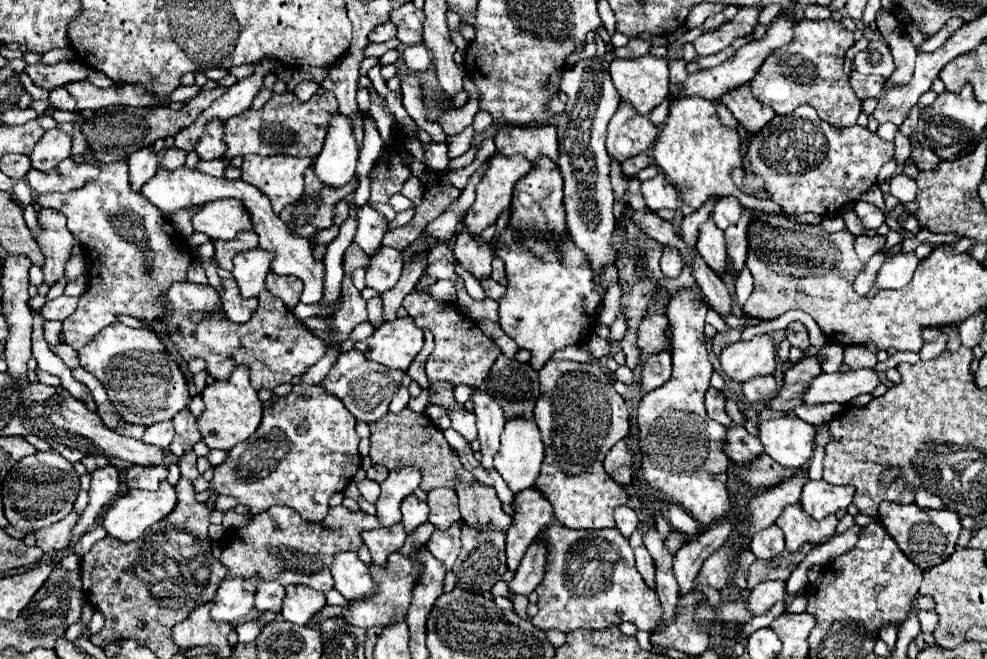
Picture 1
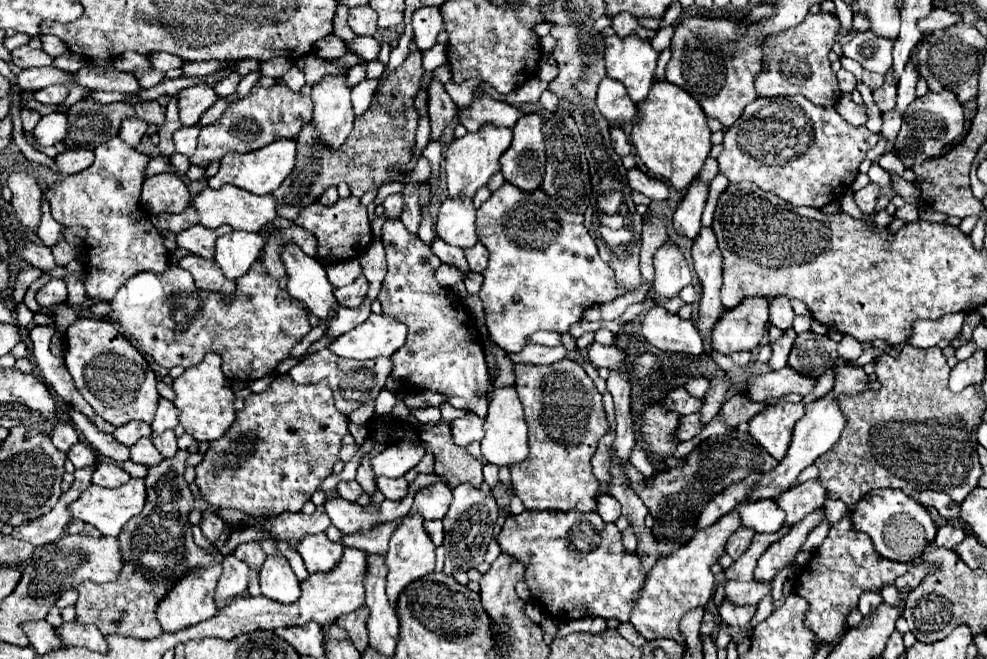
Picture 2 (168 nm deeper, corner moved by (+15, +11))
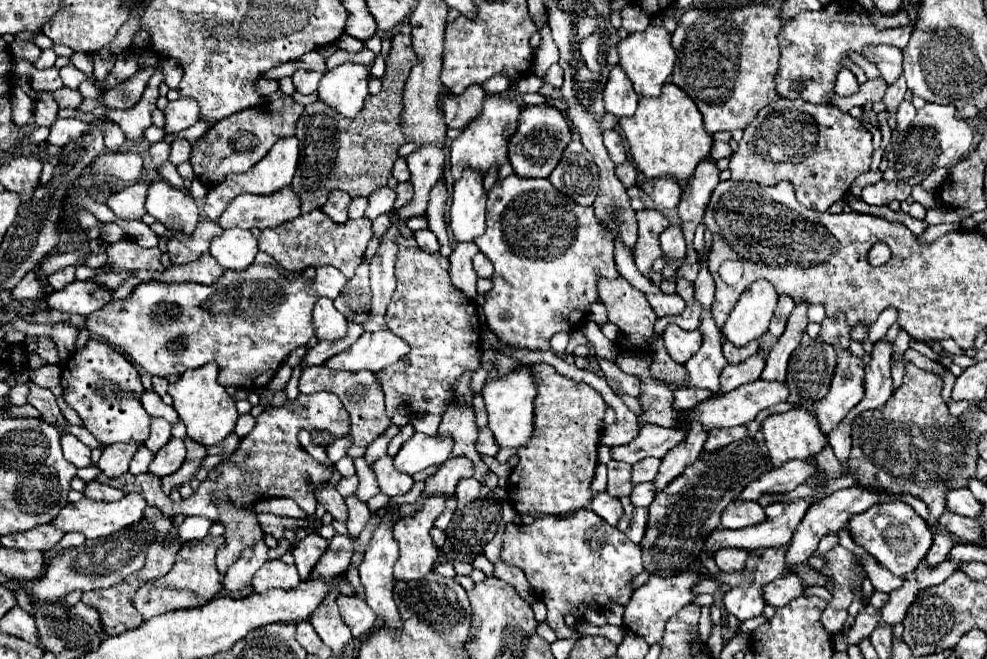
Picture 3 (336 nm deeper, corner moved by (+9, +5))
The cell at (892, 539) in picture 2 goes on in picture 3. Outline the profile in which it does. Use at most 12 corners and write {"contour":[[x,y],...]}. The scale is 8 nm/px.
{"contour":[[906,502],[848,522],[858,546],[896,576],[912,572],[932,532]]}

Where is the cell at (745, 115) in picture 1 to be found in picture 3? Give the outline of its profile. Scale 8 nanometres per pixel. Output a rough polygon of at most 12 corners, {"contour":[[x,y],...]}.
{"contour":[[688,8],[674,84],[708,134],[780,100],[778,8]]}

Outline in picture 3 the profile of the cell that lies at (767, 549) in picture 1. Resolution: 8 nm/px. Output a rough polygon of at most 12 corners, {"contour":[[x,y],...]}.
{"contour":[[724,548],[714,554],[720,572],[744,568],[748,552]]}

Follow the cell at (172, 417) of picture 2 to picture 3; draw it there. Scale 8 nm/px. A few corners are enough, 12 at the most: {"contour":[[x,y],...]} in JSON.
{"contour":[[154,390],[140,396],[144,410],[170,424],[180,420],[172,406],[166,406]]}

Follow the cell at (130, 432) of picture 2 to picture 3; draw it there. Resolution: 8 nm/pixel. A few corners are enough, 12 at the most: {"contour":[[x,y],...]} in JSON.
{"contour":[[114,444],[102,450],[98,468],[120,478],[140,444]]}

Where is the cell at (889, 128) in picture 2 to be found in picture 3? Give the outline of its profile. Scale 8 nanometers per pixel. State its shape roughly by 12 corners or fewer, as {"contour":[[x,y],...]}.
{"contour":[[904,100],[896,112],[898,130],[904,132],[916,116],[912,102]]}

